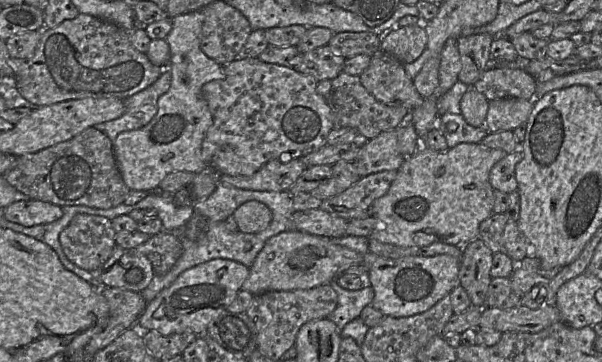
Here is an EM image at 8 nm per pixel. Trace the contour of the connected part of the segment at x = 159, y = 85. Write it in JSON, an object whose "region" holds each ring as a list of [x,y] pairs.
{"region":[[[169,65],[161,67],[164,69],[153,84],[123,100],[125,113],[121,117],[94,127],[114,142],[119,133],[147,125],[157,113],[160,96],[166,93],[171,85],[172,73]]]}

